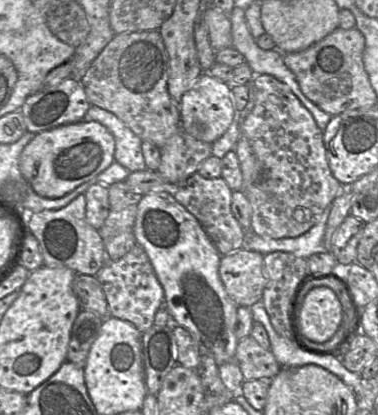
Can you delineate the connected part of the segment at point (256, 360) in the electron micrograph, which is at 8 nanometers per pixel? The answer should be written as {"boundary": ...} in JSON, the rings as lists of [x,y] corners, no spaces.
{"boundary":[[[250,335],[238,340],[235,361],[245,380],[270,381],[281,369],[272,352],[262,348]]]}

